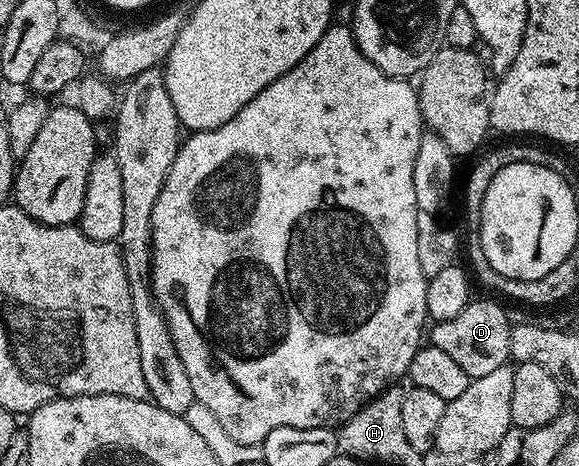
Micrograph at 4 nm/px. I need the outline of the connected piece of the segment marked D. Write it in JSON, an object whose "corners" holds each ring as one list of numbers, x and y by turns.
{"corners":[[470,299,469,304,463,306,463,310,459,310,459,314,455,314,455,318,436,321,436,323,432,325,432,328,432,347,444,350,470,378,482,376,483,374,491,374,491,370,499,370,499,366,510,363,511,319,509,320,508,314,493,300]]}

